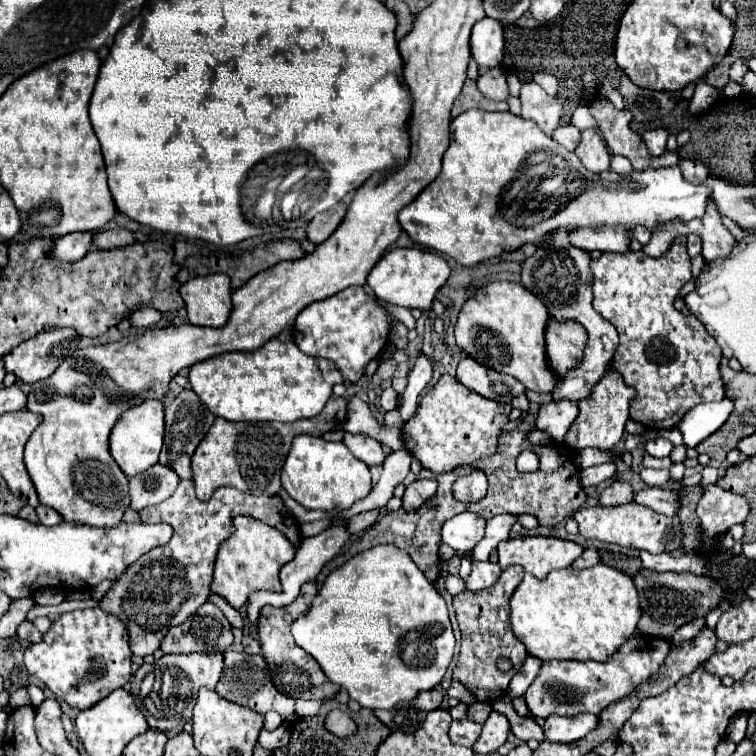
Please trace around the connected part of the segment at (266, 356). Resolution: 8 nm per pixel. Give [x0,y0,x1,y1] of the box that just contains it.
[188,339,344,423]

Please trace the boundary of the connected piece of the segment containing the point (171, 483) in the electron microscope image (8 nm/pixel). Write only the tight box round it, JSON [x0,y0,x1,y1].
[130,463,180,511]

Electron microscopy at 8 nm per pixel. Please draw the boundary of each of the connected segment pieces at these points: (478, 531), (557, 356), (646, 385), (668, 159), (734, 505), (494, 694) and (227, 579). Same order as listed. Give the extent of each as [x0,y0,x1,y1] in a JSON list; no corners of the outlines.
[[442,511,486,557],[546,319,586,377],[590,235,724,431],[590,97,680,169],[696,465,750,555],[454,565,528,703],[212,517,296,609]]

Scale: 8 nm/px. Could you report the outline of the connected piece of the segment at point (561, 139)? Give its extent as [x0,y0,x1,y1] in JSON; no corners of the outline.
[552,125,580,151]

